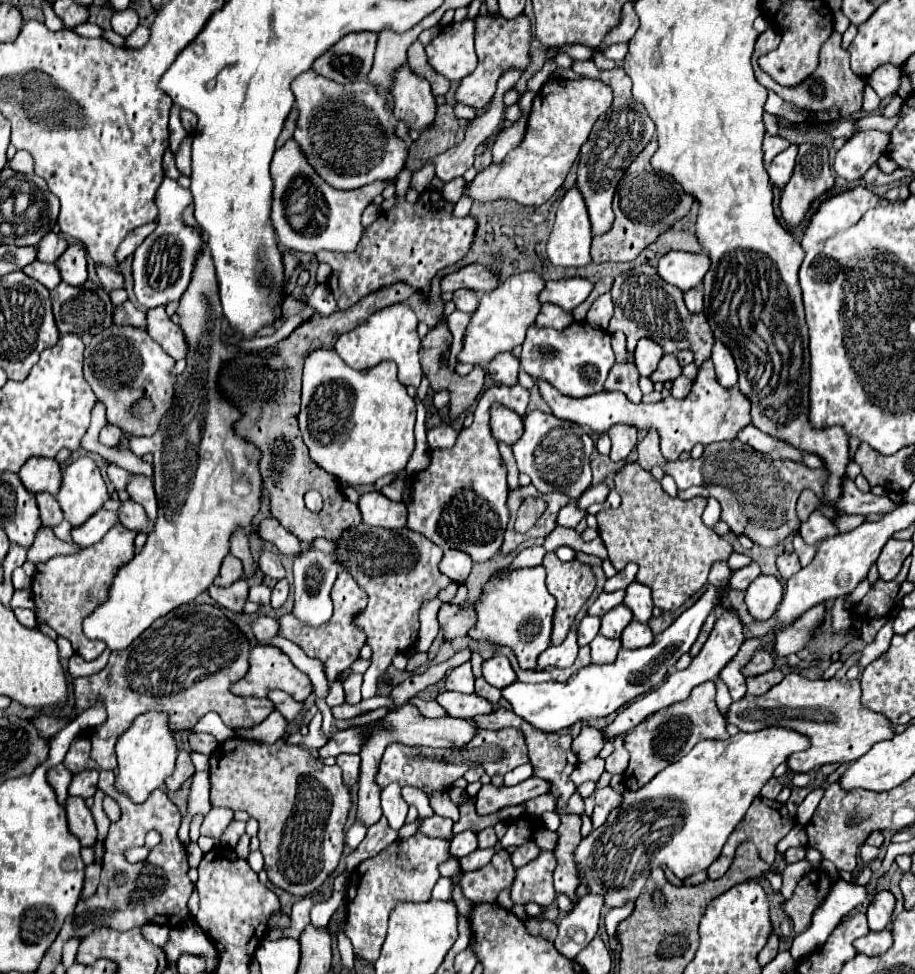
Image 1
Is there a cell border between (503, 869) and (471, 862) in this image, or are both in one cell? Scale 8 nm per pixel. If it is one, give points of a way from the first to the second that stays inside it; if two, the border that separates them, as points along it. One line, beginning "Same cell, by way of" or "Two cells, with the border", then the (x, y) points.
Two cells, with the border (463, 873), (477, 871), (478, 869), (485, 867), (488, 863), (490, 863), (496, 851)

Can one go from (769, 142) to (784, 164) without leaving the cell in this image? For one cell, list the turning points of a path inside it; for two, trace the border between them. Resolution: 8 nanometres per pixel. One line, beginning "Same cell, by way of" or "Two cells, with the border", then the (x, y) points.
Two cells, with the border (767, 168), (770, 166), (770, 163), (780, 153), (782, 153), (782, 151), (786, 151), (786, 149), (791, 144)

